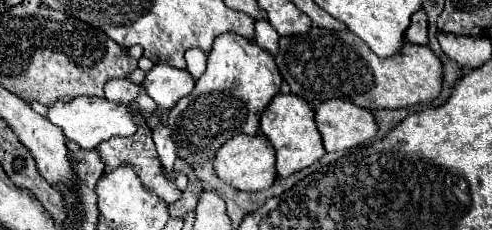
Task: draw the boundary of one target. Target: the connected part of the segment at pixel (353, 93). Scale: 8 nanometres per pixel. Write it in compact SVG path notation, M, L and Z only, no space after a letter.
M311 27L307 33L301 35L289 35L279 39L279 53L275 55L275 63L291 87L291 93L297 97L303 97L309 103L319 103L325 99L345 99L351 101L363 109L399 109L409 107L421 101L431 101L441 93L441 79L443 69L441 61L433 55L427 45L411 45L405 43L399 51L399 55L391 57L377 57L355 33L351 31L329 31L321 27Z

